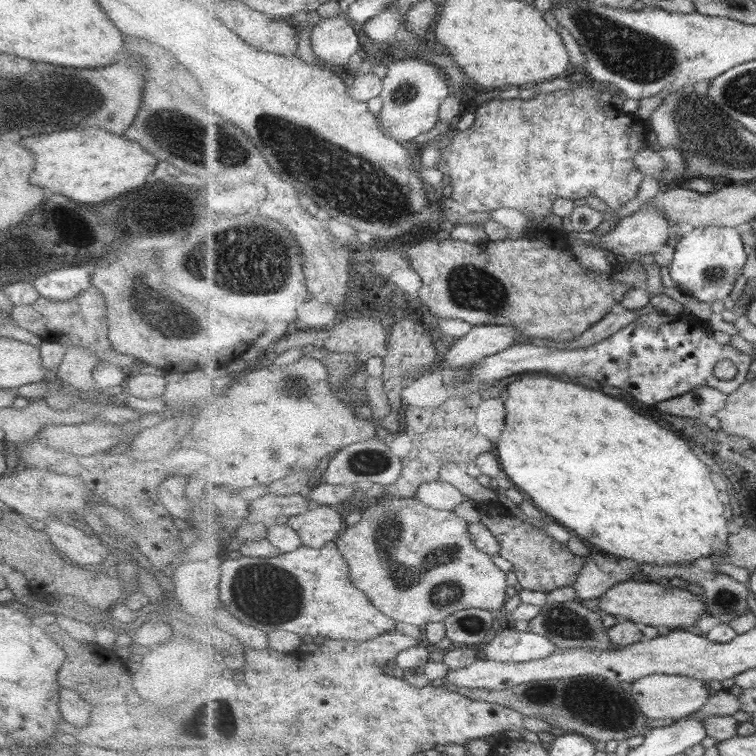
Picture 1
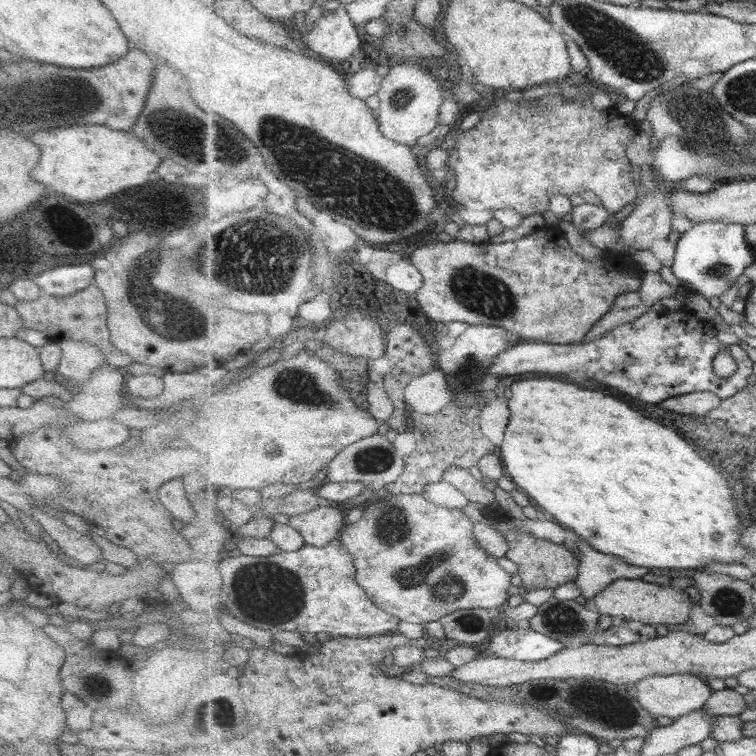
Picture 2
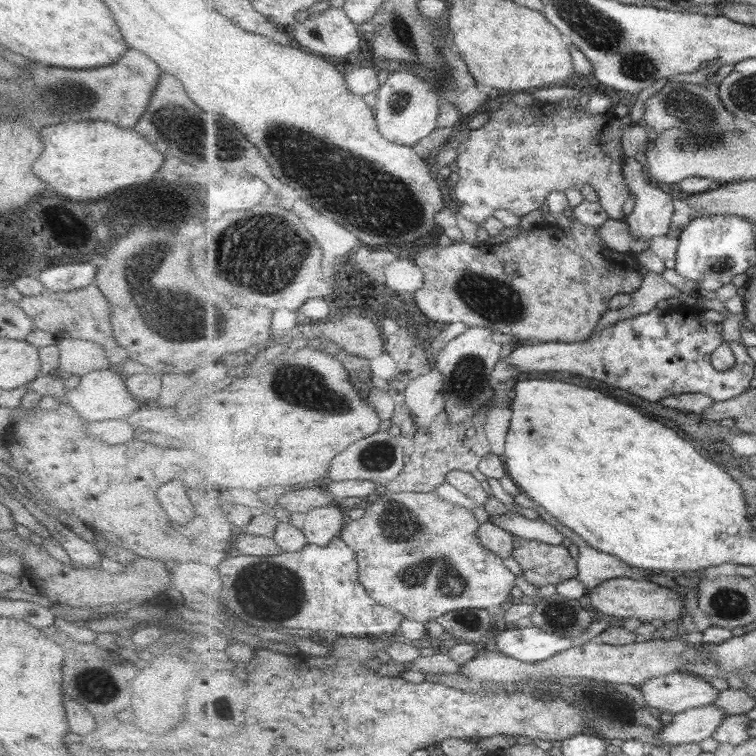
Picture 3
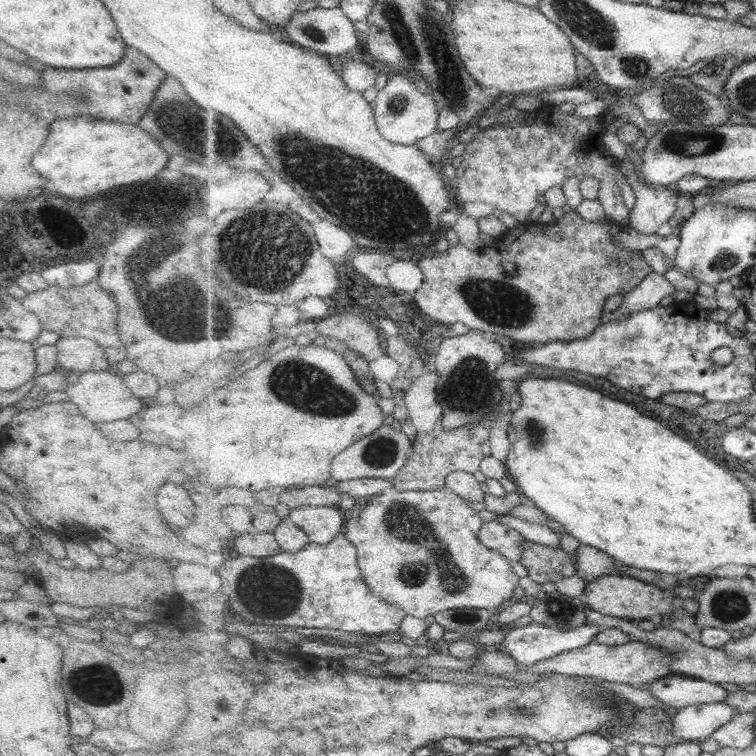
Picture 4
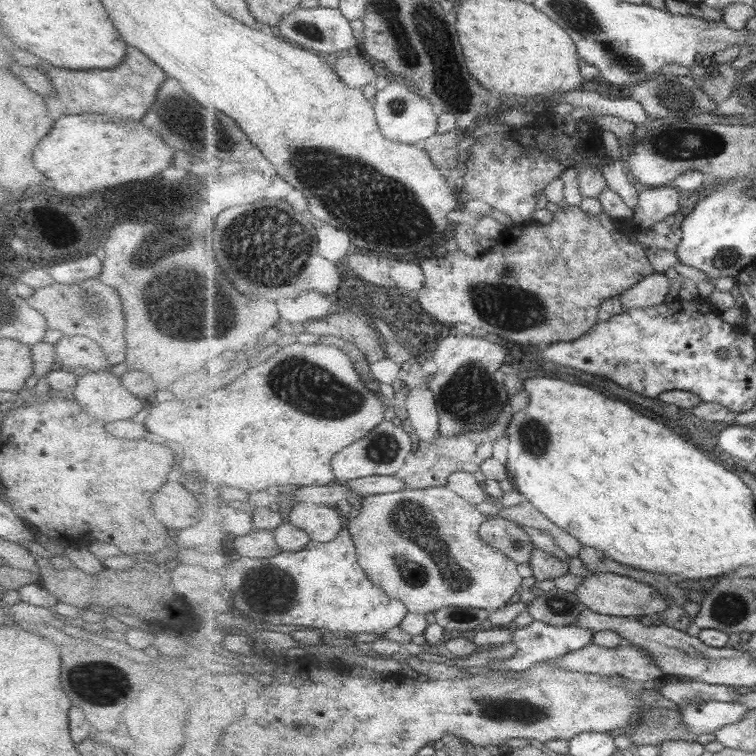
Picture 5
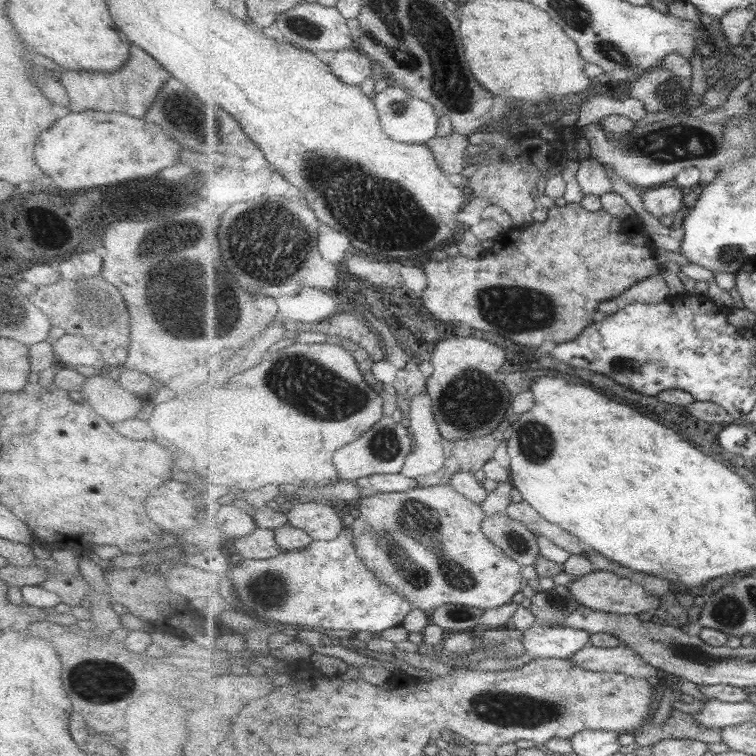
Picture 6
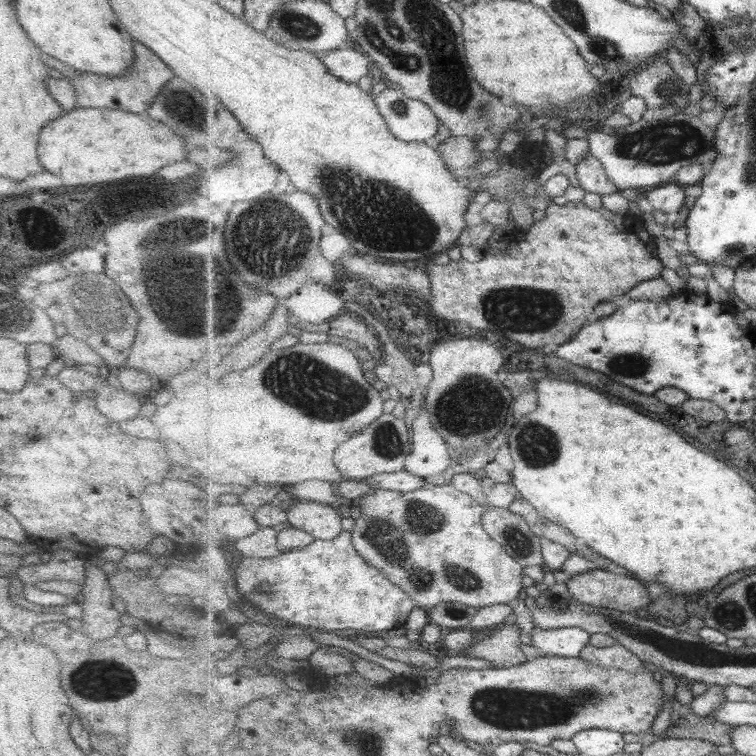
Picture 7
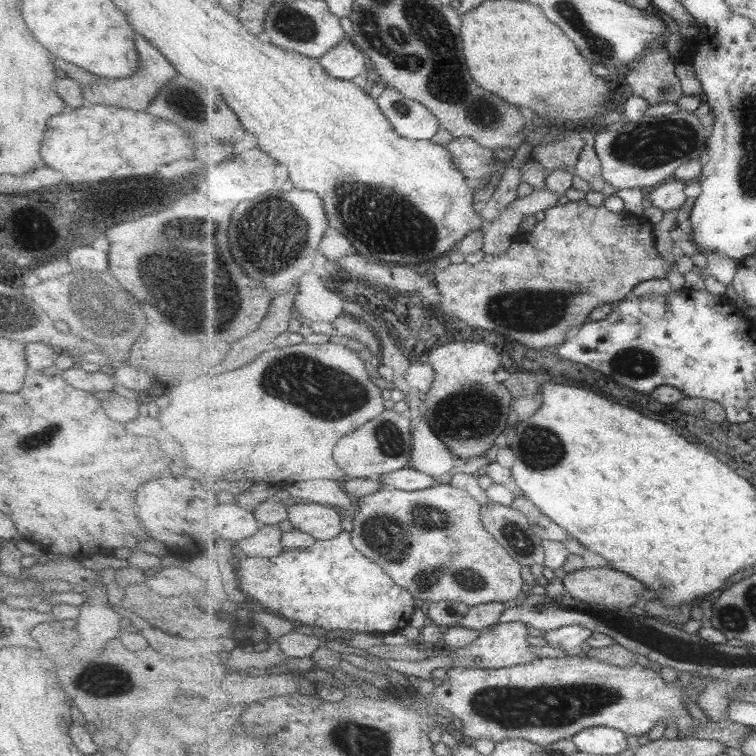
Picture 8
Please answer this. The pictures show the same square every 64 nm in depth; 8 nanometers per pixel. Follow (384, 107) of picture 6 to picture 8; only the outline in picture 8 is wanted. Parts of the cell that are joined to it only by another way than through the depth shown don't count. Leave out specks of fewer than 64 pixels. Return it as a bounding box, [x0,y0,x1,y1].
[376,87,442,141]

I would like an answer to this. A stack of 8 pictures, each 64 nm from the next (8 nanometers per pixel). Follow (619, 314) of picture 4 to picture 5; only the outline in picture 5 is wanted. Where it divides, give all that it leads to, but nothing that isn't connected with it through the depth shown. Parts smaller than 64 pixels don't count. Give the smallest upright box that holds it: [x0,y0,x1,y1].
[622,273,669,312]

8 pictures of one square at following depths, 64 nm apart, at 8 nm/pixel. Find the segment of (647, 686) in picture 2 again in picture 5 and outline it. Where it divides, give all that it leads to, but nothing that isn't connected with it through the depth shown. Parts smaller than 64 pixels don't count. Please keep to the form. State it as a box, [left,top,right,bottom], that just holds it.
[654,678,740,705]

